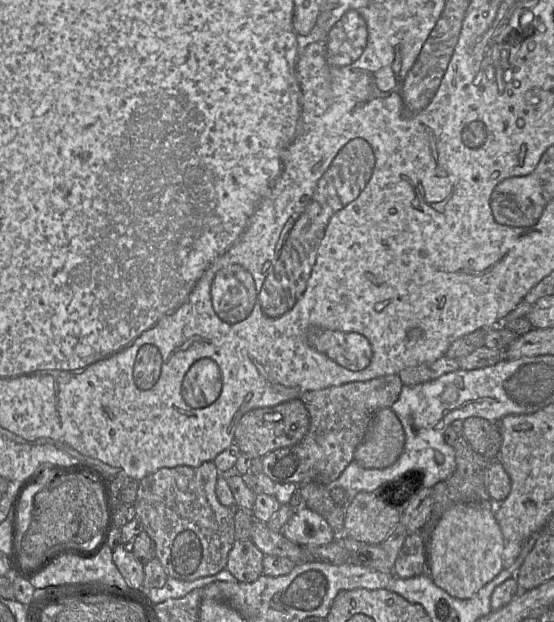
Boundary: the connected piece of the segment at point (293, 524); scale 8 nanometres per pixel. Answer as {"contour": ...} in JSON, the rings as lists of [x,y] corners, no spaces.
{"contour":[[[307,507],[295,510],[281,534],[300,546],[323,546],[337,537],[326,520]]]}

